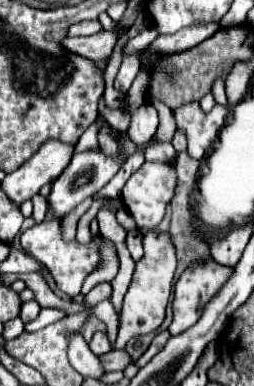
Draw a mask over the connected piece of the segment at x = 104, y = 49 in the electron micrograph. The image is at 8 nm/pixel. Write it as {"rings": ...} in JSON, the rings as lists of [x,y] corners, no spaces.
{"rings":[[[99,32],[95,36],[85,36],[85,38],[65,38],[61,40],[61,46],[71,52],[77,54],[81,58],[87,58],[91,62],[97,60],[105,60],[111,56],[113,48],[117,44],[117,36],[113,32]]]}

